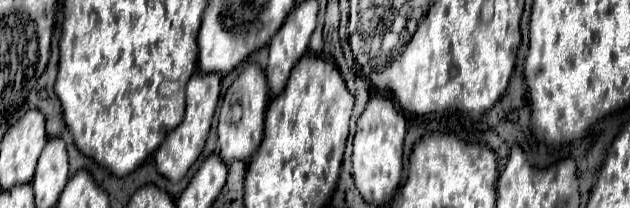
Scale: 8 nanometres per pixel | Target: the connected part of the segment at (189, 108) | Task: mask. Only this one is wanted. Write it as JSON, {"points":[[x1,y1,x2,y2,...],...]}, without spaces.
{"points":[[195,72,189,82,187,82,187,106,185,106,185,116,183,122,173,128,173,132,169,132,169,136,163,140,163,144,155,150,155,164,157,170,177,182,181,180,187,170,193,166,193,162,199,158,203,144,207,140,209,128,211,128,211,118,213,112,217,108,217,100,219,100,219,88,221,88,221,74,213,72,213,74,203,74,203,72]]}

